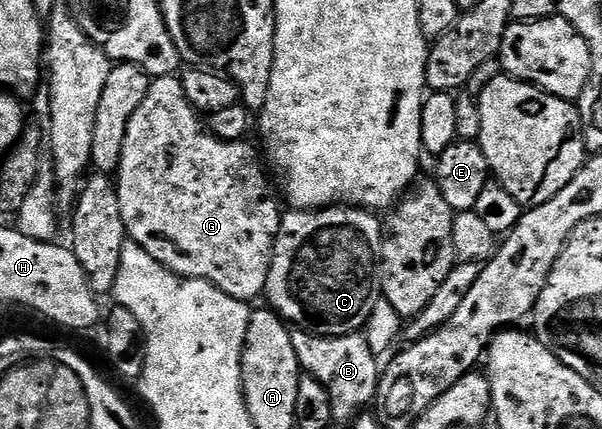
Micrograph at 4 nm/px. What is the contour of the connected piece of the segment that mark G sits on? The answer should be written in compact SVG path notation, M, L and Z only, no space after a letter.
M177 75L156 76L149 84L147 97L143 97L143 105L135 109L135 117L131 117L131 125L127 125L127 137L123 140L123 157L115 172L115 182L119 193L119 213L123 213L126 236L132 242L138 243L148 255L155 257L155 261L159 261L169 271L174 271L179 276L187 279L205 279L223 293L242 301L254 301L253 299L257 298L260 300L265 294L275 237L279 233L283 214L282 208L277 208L277 199L273 196L272 189L269 188L270 176L267 171L267 176L265 176L264 170L266 171L266 168L263 166L263 159L258 148L256 151L249 141L223 141L207 129L202 116L187 101L183 93L183 85Z

